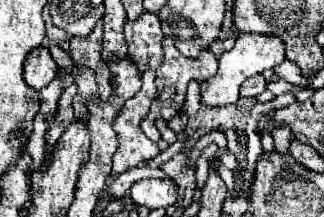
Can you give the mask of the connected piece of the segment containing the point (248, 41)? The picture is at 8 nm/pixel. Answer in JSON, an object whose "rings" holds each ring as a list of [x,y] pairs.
{"rings":[[[243,33],[237,37],[237,43],[231,51],[223,53],[219,57],[219,71],[207,79],[201,81],[201,105],[207,107],[227,107],[239,101],[239,87],[253,75],[263,73],[265,69],[271,69],[279,63],[285,61],[285,51],[283,51],[283,41],[279,37],[263,37],[255,33]]]}

